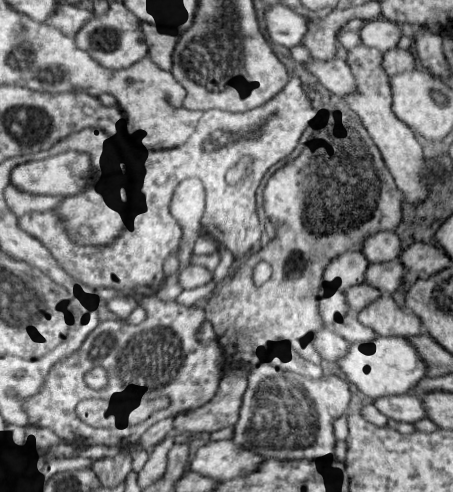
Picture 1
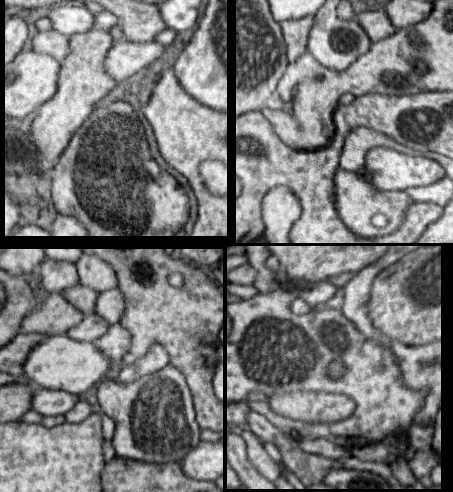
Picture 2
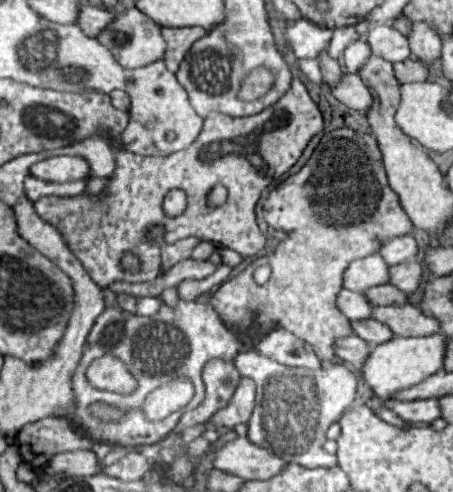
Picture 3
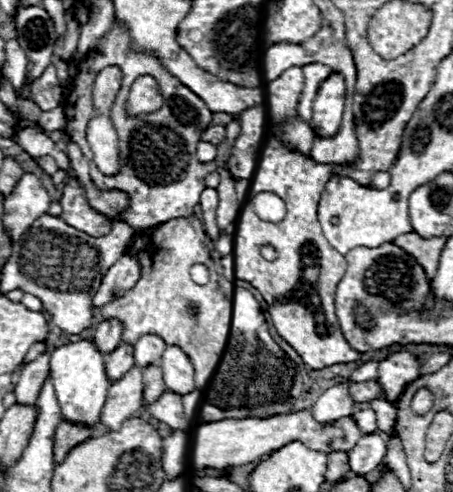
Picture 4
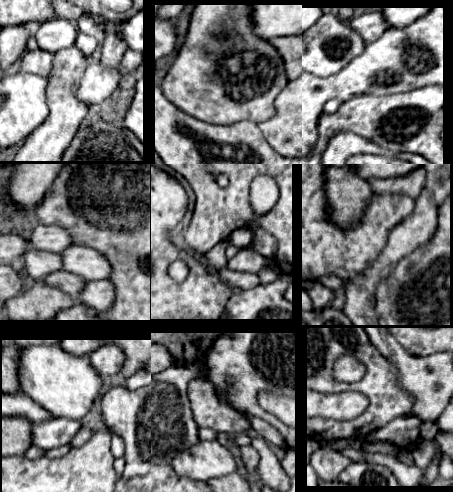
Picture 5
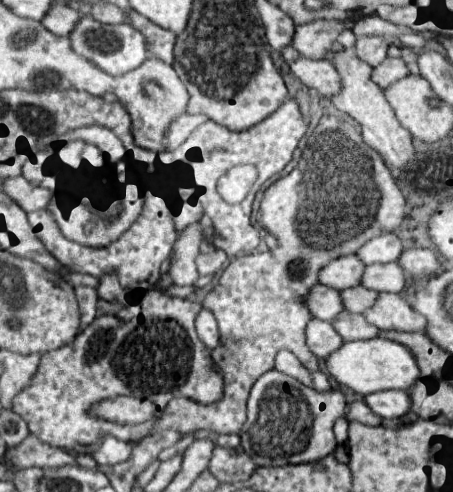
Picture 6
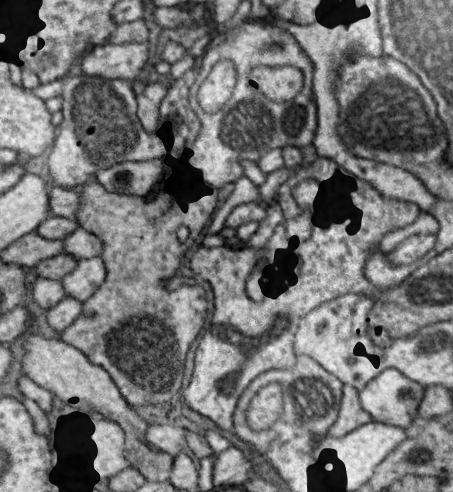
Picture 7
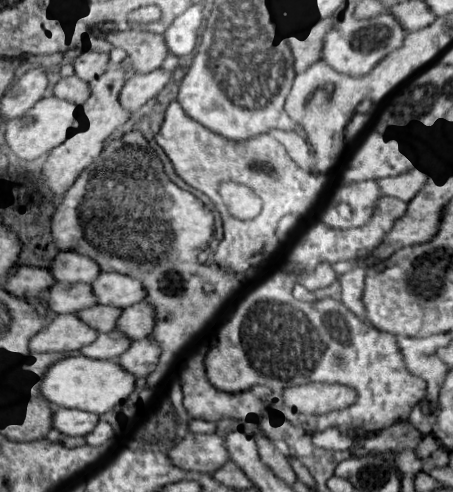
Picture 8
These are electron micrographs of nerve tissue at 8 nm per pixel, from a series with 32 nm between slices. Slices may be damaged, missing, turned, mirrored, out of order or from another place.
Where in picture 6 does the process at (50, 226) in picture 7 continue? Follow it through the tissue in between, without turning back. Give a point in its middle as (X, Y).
(351, 326)

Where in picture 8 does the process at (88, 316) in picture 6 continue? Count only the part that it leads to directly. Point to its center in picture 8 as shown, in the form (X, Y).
(351, 283)

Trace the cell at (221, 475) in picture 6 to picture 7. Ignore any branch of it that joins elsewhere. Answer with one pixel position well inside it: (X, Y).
(127, 59)

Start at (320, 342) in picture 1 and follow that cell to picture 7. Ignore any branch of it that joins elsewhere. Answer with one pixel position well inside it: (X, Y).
(63, 202)

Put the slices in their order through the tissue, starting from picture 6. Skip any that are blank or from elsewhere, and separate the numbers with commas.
6, 8, 2, 1, 5, 4, 3, 7

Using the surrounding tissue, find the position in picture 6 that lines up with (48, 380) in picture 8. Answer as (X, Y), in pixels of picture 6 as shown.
(415, 362)

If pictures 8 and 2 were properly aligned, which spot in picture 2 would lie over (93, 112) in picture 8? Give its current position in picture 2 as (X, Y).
(80, 71)

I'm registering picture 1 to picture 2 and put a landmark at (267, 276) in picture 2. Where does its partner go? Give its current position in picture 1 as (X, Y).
(170, 281)

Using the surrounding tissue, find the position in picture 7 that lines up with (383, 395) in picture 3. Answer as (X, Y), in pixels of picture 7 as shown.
(23, 173)

